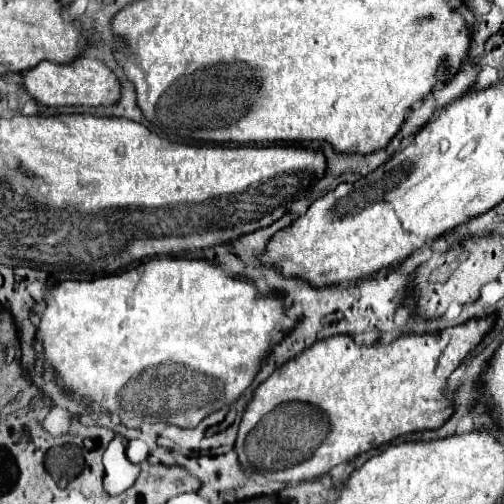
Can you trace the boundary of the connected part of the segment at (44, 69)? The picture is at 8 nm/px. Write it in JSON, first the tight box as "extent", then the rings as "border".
{"extent":[23,57,121,107],"border":[[[79,57],[67,65],[41,61],[37,67],[23,73],[23,87],[35,101],[47,107],[65,107],[65,105],[101,107],[101,105],[115,105],[121,99],[121,83],[117,75],[107,65],[103,65],[93,57]]]}

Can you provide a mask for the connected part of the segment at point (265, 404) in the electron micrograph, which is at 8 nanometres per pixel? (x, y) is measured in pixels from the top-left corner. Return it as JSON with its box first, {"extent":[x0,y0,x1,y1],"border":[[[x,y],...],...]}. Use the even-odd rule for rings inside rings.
{"extent":[237,315,495,483],"border":[[[495,315],[475,317],[463,325],[435,333],[409,333],[395,339],[391,345],[379,341],[359,345],[351,335],[333,335],[317,341],[313,347],[301,351],[297,357],[275,369],[275,373],[255,389],[253,399],[243,413],[237,443],[243,443],[259,419],[279,403],[305,401],[319,405],[331,419],[329,435],[321,447],[311,459],[297,467],[273,473],[281,483],[301,483],[317,479],[335,465],[393,441],[399,435],[437,429],[453,415],[453,395],[447,393],[449,375],[493,329],[493,323]]]}

